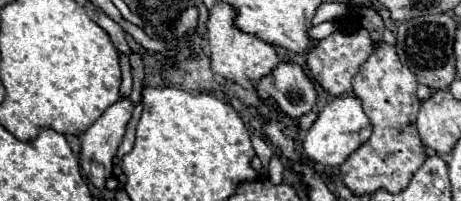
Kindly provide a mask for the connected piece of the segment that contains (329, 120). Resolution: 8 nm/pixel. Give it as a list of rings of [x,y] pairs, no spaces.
[[[338,96],[332,102],[328,102],[324,110],[318,114],[316,122],[302,140],[302,148],[306,158],[310,158],[312,162],[322,164],[324,168],[336,168],[358,146],[362,146],[370,138],[370,134],[372,134],[372,126],[362,110],[362,102],[356,96]]]

